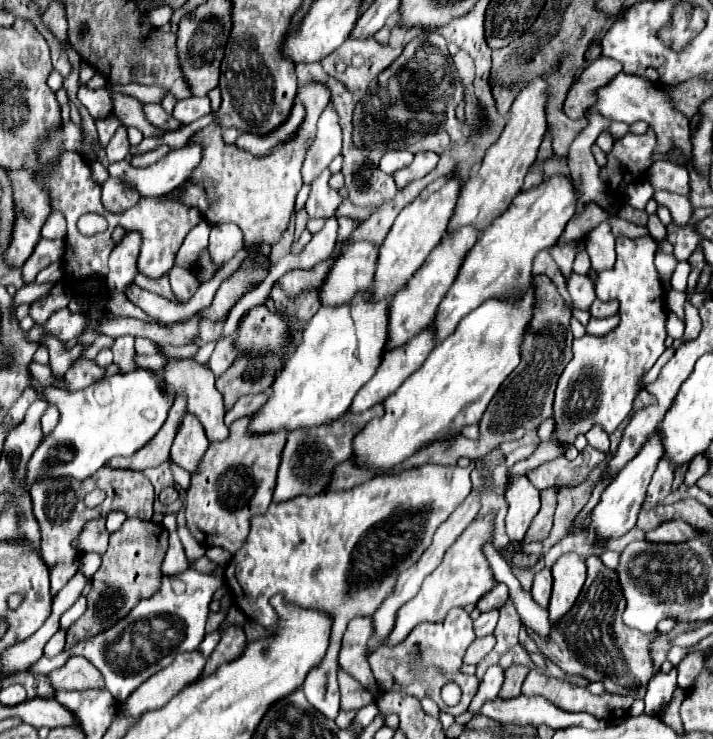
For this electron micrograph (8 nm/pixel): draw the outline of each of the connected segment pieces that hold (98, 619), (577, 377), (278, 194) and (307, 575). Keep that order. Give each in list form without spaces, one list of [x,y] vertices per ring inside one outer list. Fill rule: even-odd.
[[[128,518],[120,530],[110,534],[110,546],[102,556],[102,566],[92,576],[92,588],[88,592],[88,610],[66,632],[66,648],[74,648],[78,640],[96,636],[106,628],[112,628],[122,616],[126,616],[142,598],[152,596],[160,588],[160,564],[168,548],[168,530],[152,520]]]
[[[650,236],[644,238],[616,238],[616,264],[610,270],[602,270],[598,274],[596,282],[596,296],[600,300],[620,300],[620,324],[616,330],[612,330],[606,336],[582,336],[574,340],[572,352],[574,358],[564,368],[556,398],[554,398],[554,418],[556,418],[556,438],[562,440],[566,446],[572,446],[578,434],[586,434],[592,424],[600,424],[608,434],[612,434],[618,424],[632,412],[634,398],[642,390],[642,376],[656,364],[660,354],[666,350],[666,312],[664,312],[664,300],[666,292],[658,280],[658,272],[654,266],[654,254],[656,254],[656,242]]]
[[[310,84],[300,90],[298,98],[306,108],[306,118],[302,126],[298,128],[294,138],[280,142],[266,156],[254,156],[246,150],[240,150],[236,144],[226,144],[222,140],[220,126],[214,128],[214,124],[210,124],[204,130],[196,132],[190,140],[202,140],[202,160],[198,168],[188,176],[186,184],[166,196],[196,206],[202,212],[204,220],[210,224],[238,224],[244,230],[244,242],[250,262],[258,260],[260,252],[256,248],[260,244],[274,246],[288,228],[294,200],[302,186],[300,168],[306,158],[306,148],[310,148],[316,136],[318,116],[322,108],[326,108],[326,104],[330,102],[330,92],[322,84]]]
[[[424,464],[424,466],[418,466],[418,468],[410,468],[406,472],[400,472],[400,474],[386,474],[386,476],[374,476],[370,478],[366,484],[360,484],[360,486],[354,486],[352,490],[346,490],[346,492],[326,492],[322,496],[296,496],[294,500],[286,500],[282,504],[270,504],[268,512],[264,512],[262,516],[252,516],[252,522],[250,522],[250,536],[246,540],[246,544],[234,554],[234,558],[230,560],[230,564],[226,566],[226,582],[228,586],[232,588],[234,592],[234,598],[236,598],[236,604],[238,608],[254,622],[262,624],[266,630],[272,630],[276,624],[278,624],[278,614],[274,612],[272,604],[270,604],[270,598],[272,594],[284,594],[284,600],[290,602],[290,604],[296,604],[300,608],[312,608],[312,610],[322,610],[326,614],[332,616],[332,634],[330,634],[330,646],[328,646],[328,652],[326,656],[322,658],[322,662],[318,666],[314,666],[304,684],[302,684],[302,690],[306,694],[306,700],[316,708],[320,710],[326,718],[336,718],[338,712],[340,712],[340,686],[338,686],[338,654],[340,654],[340,644],[342,644],[342,636],[344,636],[344,630],[348,626],[348,622],[356,616],[372,616],[378,606],[382,604],[382,600],[386,600],[386,596],[390,596],[390,592],[394,592],[394,584],[398,580],[398,576],[410,568],[410,564],[416,564],[418,556],[422,556],[422,552],[432,544],[432,536],[434,532],[438,530],[438,526],[442,522],[448,520],[448,516],[462,504],[462,500],[466,500],[466,496],[470,494],[470,470],[472,466],[468,468],[458,468],[458,466],[438,466],[438,464]]]

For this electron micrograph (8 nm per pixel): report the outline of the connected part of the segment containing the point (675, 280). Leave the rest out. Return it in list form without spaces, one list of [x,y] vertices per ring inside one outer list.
[[[680,262],[674,276],[672,276],[672,288],[674,290],[682,290],[686,292],[686,280],[688,280],[688,272],[690,272],[690,264],[688,262]]]

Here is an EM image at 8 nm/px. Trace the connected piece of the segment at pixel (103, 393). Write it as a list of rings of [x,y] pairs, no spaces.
[[[29,369],[27,373],[32,387],[50,402],[58,404],[60,422],[52,432],[44,434],[40,446],[26,464],[26,492],[38,480],[60,476],[86,480],[110,458],[132,456],[136,450],[140,450],[148,440],[158,434],[158,430],[168,418],[172,396],[160,390],[158,378],[148,370],[114,374],[110,378],[96,380],[92,386],[78,392],[42,386],[31,377]]]

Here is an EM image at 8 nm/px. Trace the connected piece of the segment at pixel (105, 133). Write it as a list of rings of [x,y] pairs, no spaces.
[[[110,114],[101,120],[96,120],[96,128],[101,147],[105,148],[107,146],[115,134],[116,128],[119,128],[121,124],[122,123],[118,122],[118,118],[116,118],[114,114]]]

